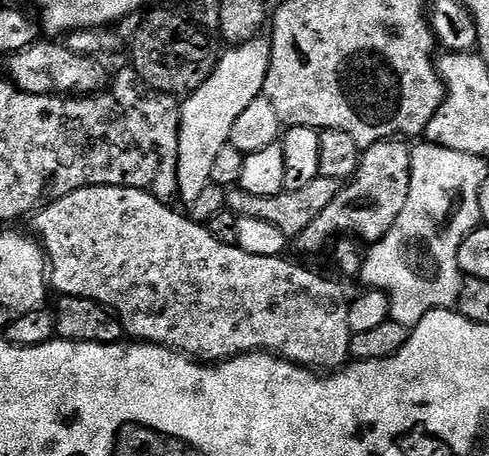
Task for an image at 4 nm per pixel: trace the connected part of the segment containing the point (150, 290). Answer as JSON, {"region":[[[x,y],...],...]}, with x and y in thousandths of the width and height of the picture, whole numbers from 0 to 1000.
{"region":[[[198,406],[196,410],[172,410],[164,419],[147,419],[131,436],[110,441],[92,458],[67,469],[67,509],[82,522],[82,535],[106,583],[106,625],[127,640],[129,654],[170,651],[182,660],[202,660],[219,678],[231,682],[245,697],[252,724],[266,730],[268,741],[290,752],[331,757],[337,765],[356,765],[364,774],[376,774],[384,783],[399,785],[415,796],[452,796],[474,783],[491,783],[497,774],[532,774],[538,770],[577,770],[583,789],[597,792],[605,800],[644,814],[689,814],[718,789],[716,741],[720,737],[712,717],[712,682],[716,680],[718,645],[708,645],[699,625],[607,581],[601,572],[585,572],[583,561],[542,564],[540,559],[507,559],[489,537],[468,526],[452,529],[427,511],[419,491],[389,482],[378,465],[362,467],[337,441],[323,441],[307,423],[292,414],[264,414],[262,410],[229,410],[227,406]]]}

